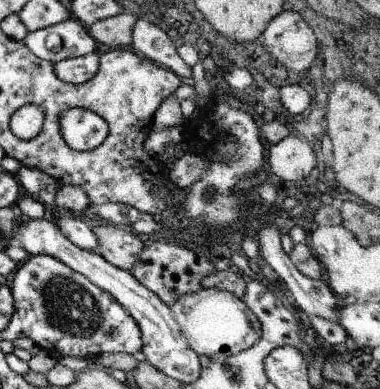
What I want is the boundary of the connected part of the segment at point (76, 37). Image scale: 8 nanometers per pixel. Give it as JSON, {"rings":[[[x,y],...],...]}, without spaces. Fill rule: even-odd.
{"rings":[[[74,17],[28,32],[23,42],[38,59],[53,64],[97,52],[95,39]]]}

